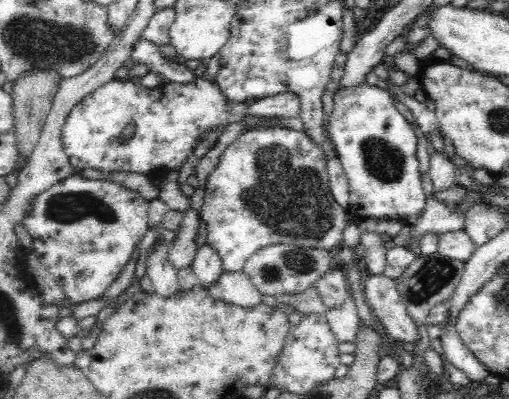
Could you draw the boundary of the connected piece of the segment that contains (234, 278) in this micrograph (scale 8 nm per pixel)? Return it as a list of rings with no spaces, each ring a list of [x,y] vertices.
[[[223,269],[216,277],[215,282],[204,288],[209,297],[249,308],[261,302],[262,294],[243,271]]]

